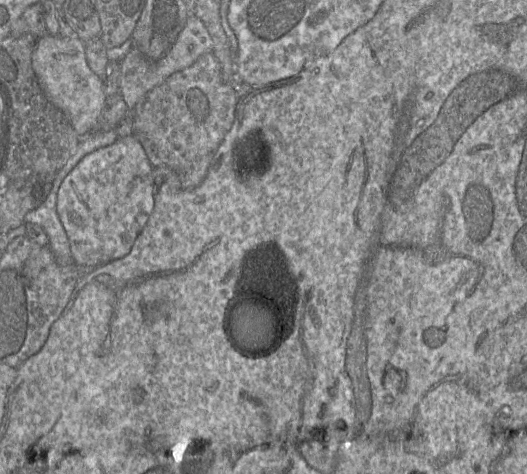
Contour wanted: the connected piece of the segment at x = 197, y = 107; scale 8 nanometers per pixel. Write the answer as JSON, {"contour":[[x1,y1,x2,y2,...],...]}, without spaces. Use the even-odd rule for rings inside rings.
{"contour":[[212,52,204,53,191,66,170,75,136,103,130,112,133,120,132,134,142,145,153,167,167,166,178,174,181,189,195,188,205,179,218,148,233,125,240,97,252,88,235,73,232,79,224,80,216,57]]}

